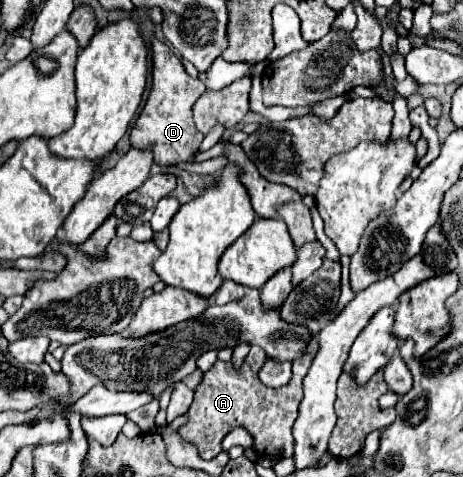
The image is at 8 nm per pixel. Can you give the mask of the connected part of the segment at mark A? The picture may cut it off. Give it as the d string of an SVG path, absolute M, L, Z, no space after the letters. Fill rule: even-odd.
M312 338L310 344L306 344L306 352L298 356L292 364L292 380L282 388L266 388L260 378L258 370L264 362L264 352L260 348L250 348L250 354L246 356L244 364L236 368L232 362L216 360L216 364L204 374L202 382L194 390L194 402L184 414L188 422L178 428L178 434L194 444L204 460L212 460L220 454L222 438L234 430L236 426L244 426L254 436L254 450L260 456L278 456L288 458L292 456L292 440L290 430L294 420L298 418L298 404L302 400L302 380L318 354L318 340Z

